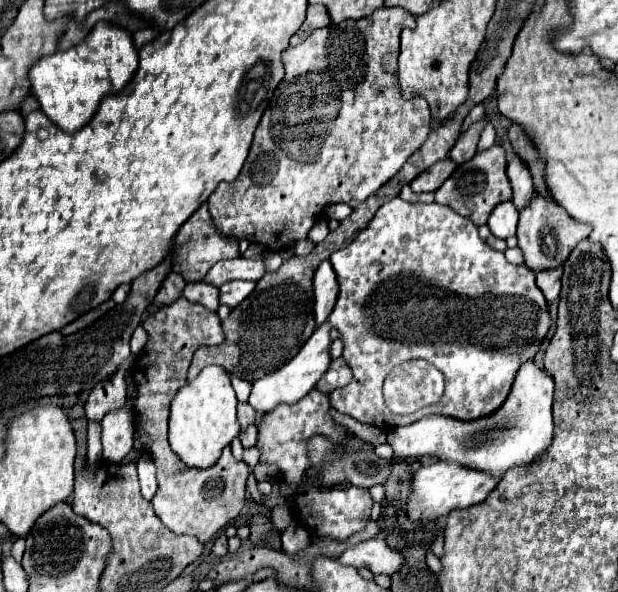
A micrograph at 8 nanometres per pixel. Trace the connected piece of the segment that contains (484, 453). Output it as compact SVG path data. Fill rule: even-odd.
M526 362L516 376L516 382L512 386L512 392L508 396L508 400L504 402L504 406L500 410L496 410L494 414L480 418L480 420L472 420L472 422L464 422L464 420L454 420L450 416L424 416L408 426L398 426L394 430L388 432L388 444L394 448L394 454L398 458L420 458L420 456L438 456L440 460L452 460L452 462L460 462L468 468L476 468L482 470L490 476L502 478L510 468L514 466L526 466L530 464L534 458L538 458L552 440L552 396L554 396L554 382L552 378L534 366L534 362Z

